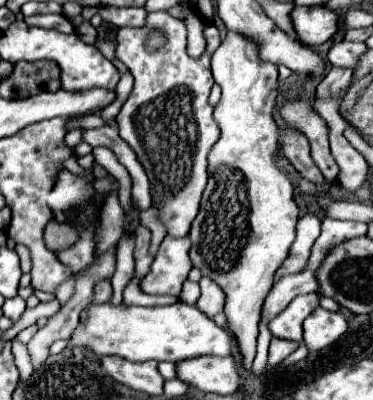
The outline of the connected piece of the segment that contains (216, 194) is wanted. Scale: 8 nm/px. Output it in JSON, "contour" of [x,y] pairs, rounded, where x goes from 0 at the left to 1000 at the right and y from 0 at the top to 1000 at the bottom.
{"contour":[[[614,80],[566,145],[566,175],[576,205],[592,215],[592,250],[571,275],[571,295],[592,320],[592,340],[560,380],[560,455],[539,495],[534,535],[501,585],[512,600],[507,640],[517,665],[603,730],[609,815],[635,845],[651,890],[651,920],[668,930],[689,880],[689,815],[700,800],[705,745],[727,725],[737,675],[753,665],[780,605],[791,600],[802,520],[786,505],[780,450],[732,405],[732,385],[748,370],[743,310],[732,300],[732,265],[743,245],[743,170],[694,150],[689,115],[673,100]]]}

